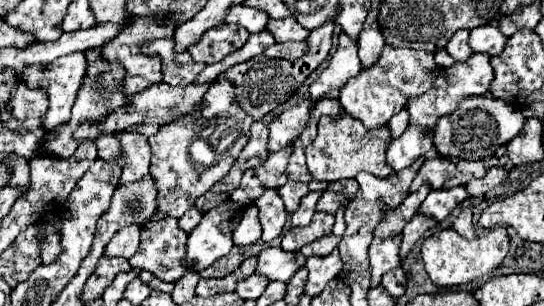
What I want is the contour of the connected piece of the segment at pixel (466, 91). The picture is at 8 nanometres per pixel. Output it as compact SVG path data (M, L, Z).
M474 53L472 57L468 57L466 61L458 61L452 67L444 69L438 79L434 81L434 85L428 89L428 93L420 95L420 97L412 97L406 105L408 113L410 113L410 123L412 125L422 125L428 129L436 127L436 121L448 113L452 113L456 109L456 105L462 99L468 97L480 97L486 95L490 89L490 83L494 79L494 71L490 65L490 55L488 53Z

